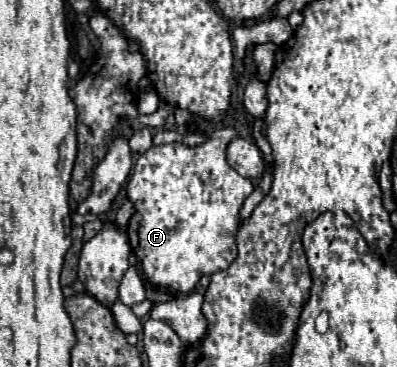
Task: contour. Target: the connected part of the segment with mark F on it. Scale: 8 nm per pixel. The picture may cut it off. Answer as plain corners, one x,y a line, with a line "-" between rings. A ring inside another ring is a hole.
219,129
217,141
215,131
195,147
183,143
153,145
145,151
127,181
127,197
135,203
135,215
129,221
127,235
129,243
135,249
137,259
141,261
141,275
157,287
165,287
173,293
191,293
203,275
213,275
215,271
227,269
237,257
235,235
239,229
239,213
243,201
251,195
253,183
247,177
241,177
225,159
227,143
237,137
235,129
-
203,173
209,175
209,181
203,181

